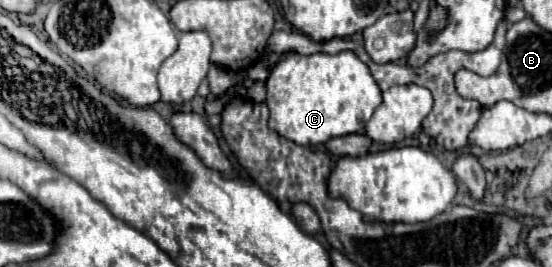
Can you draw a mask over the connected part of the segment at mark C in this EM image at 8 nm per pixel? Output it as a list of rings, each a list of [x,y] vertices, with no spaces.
[[[340,52],[336,56],[330,54],[288,54],[282,58],[272,74],[266,80],[266,92],[268,92],[268,110],[270,110],[270,120],[268,126],[278,132],[280,136],[302,144],[302,146],[320,146],[328,138],[336,136],[346,136],[346,134],[356,134],[372,116],[372,112],[380,106],[382,94],[378,84],[374,82],[368,66],[354,54],[354,52]]]

